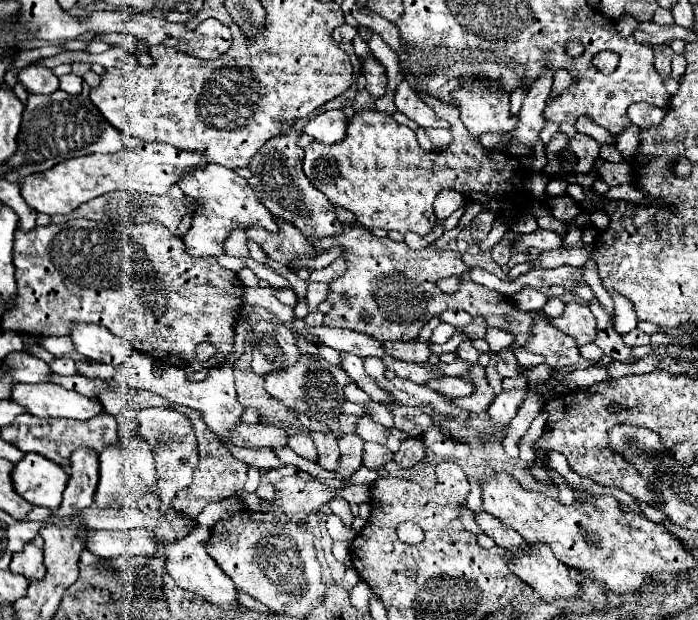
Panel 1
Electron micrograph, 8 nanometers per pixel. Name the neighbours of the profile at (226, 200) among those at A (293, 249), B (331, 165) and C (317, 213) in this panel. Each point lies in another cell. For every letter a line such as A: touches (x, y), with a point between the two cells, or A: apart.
A: touches (265, 228)
B: apart
C: touches (260, 201)

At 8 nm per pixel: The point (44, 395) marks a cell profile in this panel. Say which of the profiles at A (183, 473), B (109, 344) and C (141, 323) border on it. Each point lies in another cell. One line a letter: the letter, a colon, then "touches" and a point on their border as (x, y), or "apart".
A: touches (102, 404)
B: apart
C: apart

